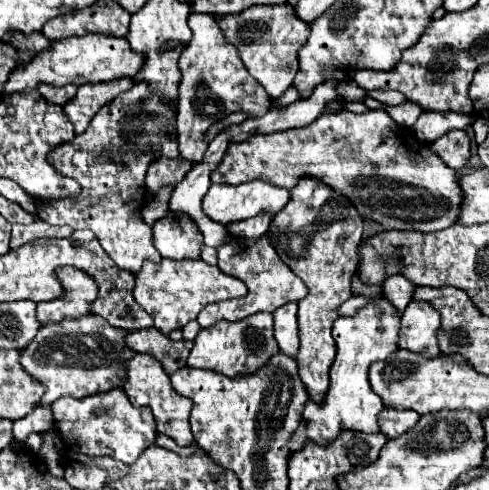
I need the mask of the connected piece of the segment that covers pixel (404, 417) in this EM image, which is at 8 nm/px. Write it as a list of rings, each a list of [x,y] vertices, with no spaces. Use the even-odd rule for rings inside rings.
[[[385,406],[379,412],[379,430],[387,434],[387,438],[397,438],[397,434],[413,428],[413,422],[417,422],[417,418],[419,414],[413,414],[413,410],[397,410]]]

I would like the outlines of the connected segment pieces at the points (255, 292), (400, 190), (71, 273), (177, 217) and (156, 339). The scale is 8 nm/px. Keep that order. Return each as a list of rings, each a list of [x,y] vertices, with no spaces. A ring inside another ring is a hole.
[[[263,234],[255,240],[229,236],[225,240],[225,244],[217,246],[217,266],[221,268],[221,272],[243,280],[247,284],[249,292],[247,292],[247,296],[237,298],[237,300],[223,300],[223,302],[205,306],[201,310],[201,314],[197,316],[197,322],[201,324],[201,328],[209,328],[219,320],[231,320],[231,322],[241,320],[255,312],[275,312],[279,306],[283,306],[287,302],[299,302],[307,296],[305,282],[299,276],[295,276],[291,272],[291,268],[279,258],[279,254],[267,234]]]
[[[371,110],[367,114],[341,112],[331,116],[319,116],[313,124],[293,128],[275,134],[255,134],[245,142],[231,144],[223,156],[223,162],[213,170],[211,182],[215,184],[243,184],[261,180],[277,188],[293,190],[297,180],[315,178],[331,190],[343,194],[359,210],[363,218],[375,220],[383,230],[417,230],[437,232],[453,226],[459,220],[463,206],[463,190],[459,176],[449,168],[425,142],[415,140],[407,128],[399,126],[385,110]]]
[[[73,266],[57,268],[57,280],[63,286],[63,296],[51,302],[37,304],[37,320],[41,324],[61,322],[61,320],[77,320],[81,316],[91,314],[91,304],[97,298],[97,282],[83,270]]]
[[[169,212],[153,224],[153,244],[163,258],[199,258],[203,236],[187,214]]]
[[[157,328],[133,330],[127,334],[125,342],[135,352],[145,352],[145,354],[155,356],[163,364],[163,370],[167,374],[173,374],[187,366],[187,356],[193,346],[193,342],[189,342],[189,340],[173,342],[169,336],[161,334]]]

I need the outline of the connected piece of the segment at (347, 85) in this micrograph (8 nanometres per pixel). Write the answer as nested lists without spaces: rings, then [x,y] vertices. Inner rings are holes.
[[[353,80],[351,82],[339,82],[337,84],[337,94],[345,100],[345,102],[361,102],[367,94],[363,88],[359,88]]]

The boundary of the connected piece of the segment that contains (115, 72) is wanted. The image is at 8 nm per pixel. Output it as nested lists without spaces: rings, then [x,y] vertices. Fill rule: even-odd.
[[[85,34],[81,38],[61,38],[53,42],[51,50],[35,56],[25,66],[19,66],[9,74],[7,84],[3,86],[1,94],[15,94],[27,88],[35,88],[37,82],[49,82],[57,86],[75,84],[81,86],[85,82],[107,82],[113,78],[129,76],[133,78],[145,66],[145,54],[131,50],[125,38],[109,36],[109,34]]]

